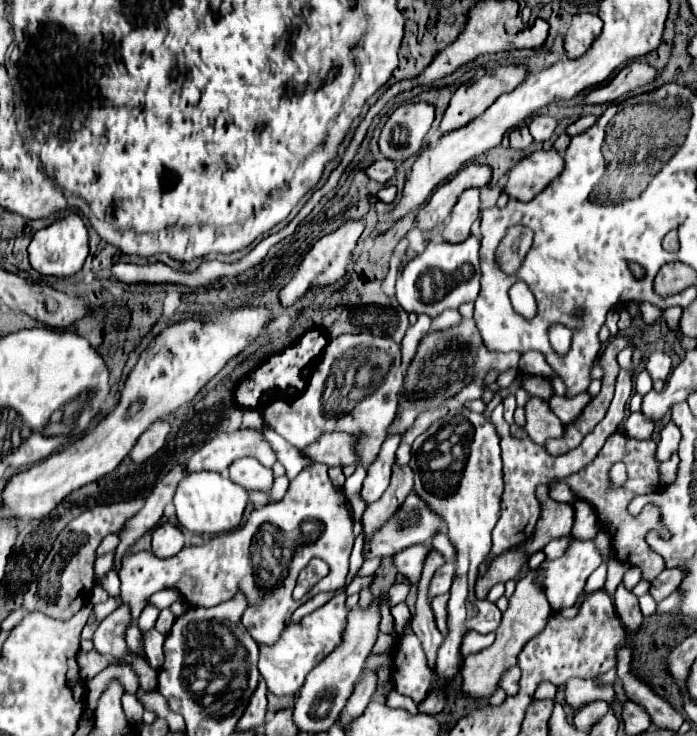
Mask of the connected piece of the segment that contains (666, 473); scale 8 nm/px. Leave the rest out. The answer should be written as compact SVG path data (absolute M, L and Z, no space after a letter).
M673 452L673 456L671 456L669 462L659 464L659 478L661 478L663 484L671 484L671 482L675 480L677 466L679 466L679 456L677 456L677 452Z

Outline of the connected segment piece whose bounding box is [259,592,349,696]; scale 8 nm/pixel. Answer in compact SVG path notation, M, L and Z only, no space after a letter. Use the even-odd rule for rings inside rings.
M335 594L327 604L317 608L315 612L303 616L299 622L291 622L285 626L281 632L281 638L273 646L261 646L261 658L259 658L259 672L267 682L267 688L273 694L285 696L285 694L295 694L303 682L305 676L313 666L317 666L339 642L341 642L341 632L345 628L345 618L347 618L347 606L345 606L345 594Z

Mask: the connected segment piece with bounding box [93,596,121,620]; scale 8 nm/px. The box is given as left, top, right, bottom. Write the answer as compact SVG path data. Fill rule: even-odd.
M111 596L107 602L103 602L103 604L97 604L95 608L93 608L93 614L97 616L97 620L103 620L105 616L109 616L117 606L121 606L121 600L119 600L119 596Z

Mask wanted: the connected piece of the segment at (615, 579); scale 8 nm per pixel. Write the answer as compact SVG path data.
M615 558L615 560L609 560L607 566L609 566L609 572L607 572L607 582L605 582L605 592L607 592L609 596L613 596L615 590L617 590L617 586L619 586L619 582L621 582L623 576L625 576L625 572L627 572L631 566L625 564L625 562L619 562L617 558Z

